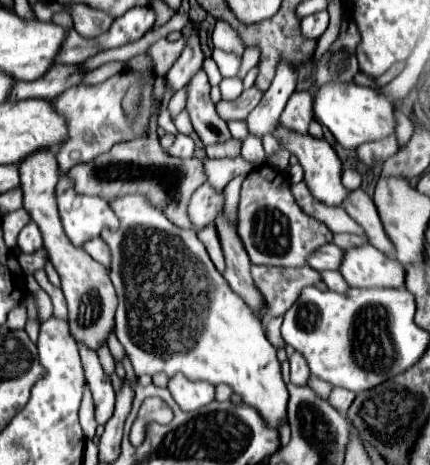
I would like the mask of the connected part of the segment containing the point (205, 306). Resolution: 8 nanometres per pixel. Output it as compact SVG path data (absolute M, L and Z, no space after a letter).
M128 195L126 199L110 201L110 205L114 211L118 211L118 217L122 217L122 227L118 231L102 233L102 239L112 249L110 277L116 293L120 285L122 297L116 309L116 335L132 359L136 377L144 373L154 375L158 371L164 371L172 377L182 371L190 381L208 381L212 385L224 383L232 387L232 391L238 393L248 407L256 409L270 429L280 429L280 425L288 423L288 389L282 381L276 347L266 339L262 323L252 315L246 303L234 295L234 291L230 291L230 285L210 261L206 247L196 237L196 231L174 227L166 215L162 215L162 211L150 207L150 203L146 203L146 199L140 195Z

